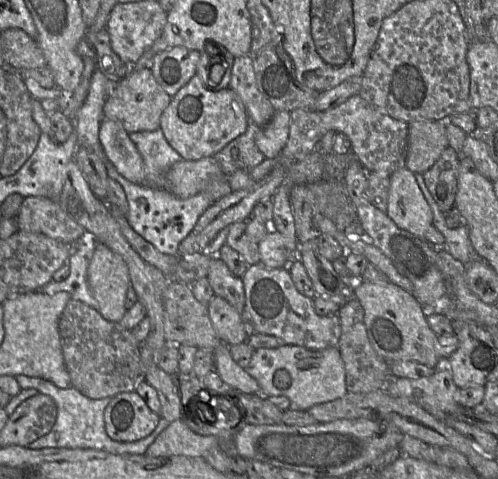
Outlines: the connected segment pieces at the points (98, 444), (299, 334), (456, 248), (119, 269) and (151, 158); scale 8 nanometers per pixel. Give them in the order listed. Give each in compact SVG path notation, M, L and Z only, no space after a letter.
M17 375L14 377L22 389L34 388L38 392L50 396L57 407L57 417L52 429L46 435L27 445L27 448L30 449L83 448L105 451L112 454L143 455L170 423L166 419L160 418L155 430L147 437L134 442L114 441L107 435L104 425L104 411L111 398L91 399L73 386L65 389L59 388L52 382L39 377L26 375Z
M262 264L249 266L241 277L245 291L243 318L250 322L256 333L280 338L286 344L302 346L311 350L338 347L341 336L341 324L337 315L319 316L315 312L314 300L301 294L290 275L288 268L270 269Z
M414 172L414 174L425 199L427 200L432 210L432 225L435 226L444 235L445 242L442 246L443 249L445 249L455 259L459 260L463 264L468 264L477 259L482 259L472 246L467 225L463 224L454 229L449 228L446 225L445 213L441 211L438 204L432 197L429 189L425 184L423 175L417 172Z
M98 242L87 269L87 282L98 303L98 312L110 322L120 322L125 312L127 290L131 285L129 270L122 257Z
M160 128L155 131L133 132L129 137L143 159L145 175L165 174L172 165L182 160Z

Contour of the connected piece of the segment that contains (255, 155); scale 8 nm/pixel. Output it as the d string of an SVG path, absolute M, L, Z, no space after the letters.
M248 117L248 127L245 133L228 143L214 159L224 174L232 176L237 170L251 170L266 158L255 143L255 136L260 127Z

